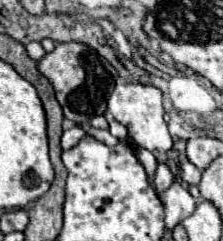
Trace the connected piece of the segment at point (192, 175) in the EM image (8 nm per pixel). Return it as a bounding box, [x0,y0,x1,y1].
[180,161,202,185]

